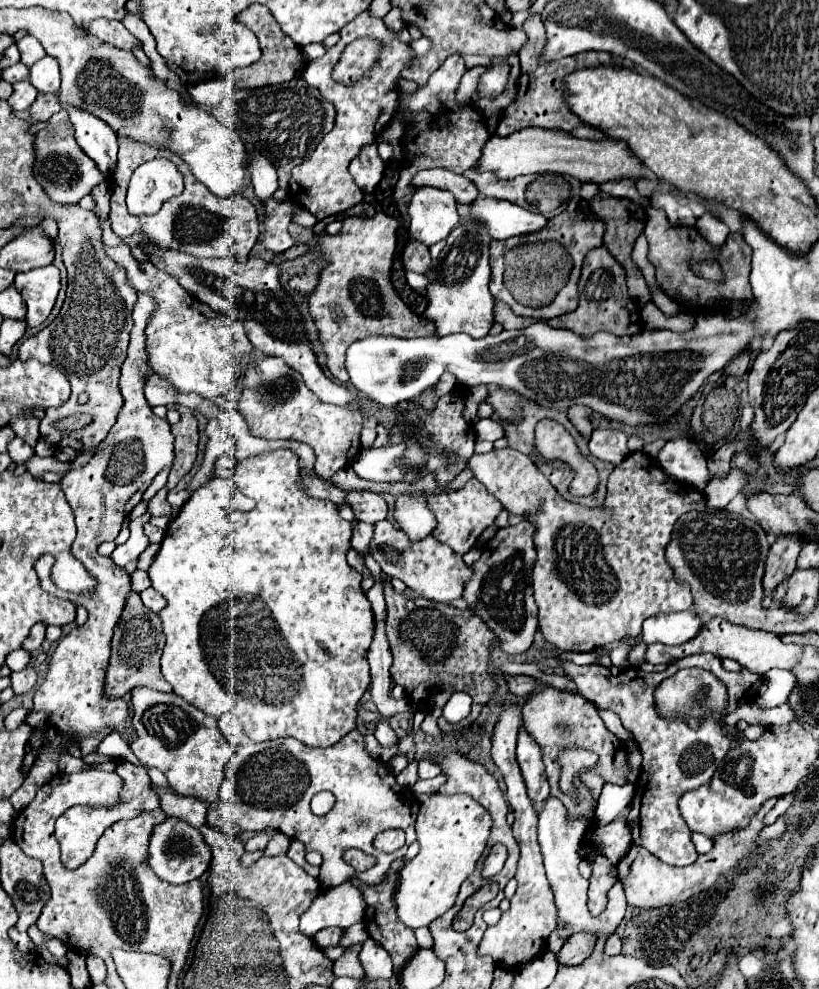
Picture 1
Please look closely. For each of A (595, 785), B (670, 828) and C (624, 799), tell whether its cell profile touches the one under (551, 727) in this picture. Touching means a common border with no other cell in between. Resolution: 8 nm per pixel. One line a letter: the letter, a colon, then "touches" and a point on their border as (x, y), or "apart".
A: touches (587, 788)
B: touches (587, 699)
C: touches (615, 784)

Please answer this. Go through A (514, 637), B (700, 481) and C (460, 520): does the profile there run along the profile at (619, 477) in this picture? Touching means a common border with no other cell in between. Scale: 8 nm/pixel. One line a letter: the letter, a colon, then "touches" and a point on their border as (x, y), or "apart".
A: touches (532, 569)
B: touches (676, 479)
C: touches (489, 492)

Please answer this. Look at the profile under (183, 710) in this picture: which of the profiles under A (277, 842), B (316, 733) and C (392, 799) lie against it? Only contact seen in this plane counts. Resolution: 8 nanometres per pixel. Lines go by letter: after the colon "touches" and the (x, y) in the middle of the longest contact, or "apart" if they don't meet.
A: apart
B: touches (193, 705)
C: touches (229, 743)

